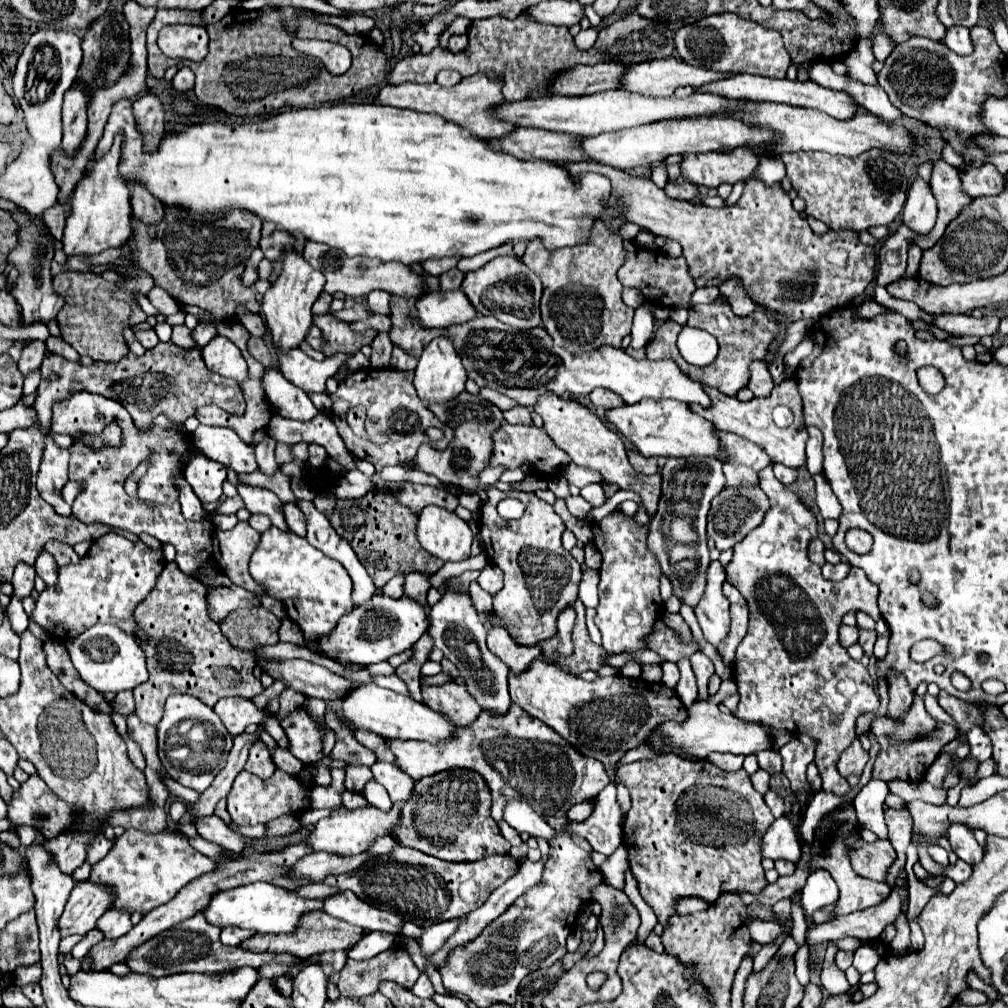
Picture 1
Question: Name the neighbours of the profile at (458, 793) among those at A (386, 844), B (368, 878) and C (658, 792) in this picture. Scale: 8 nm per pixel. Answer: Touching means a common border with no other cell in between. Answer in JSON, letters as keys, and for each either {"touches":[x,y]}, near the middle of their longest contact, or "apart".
{"A":{"touches":[396,838]},"B":{"touches":[450,861]},"C":"apart"}

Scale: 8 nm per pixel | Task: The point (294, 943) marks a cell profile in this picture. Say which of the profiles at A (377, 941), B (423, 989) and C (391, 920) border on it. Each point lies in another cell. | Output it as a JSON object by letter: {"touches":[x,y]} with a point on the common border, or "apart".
{"A":{"touches":[359,941]},"B":"apart","C":{"touches":[346,921]}}

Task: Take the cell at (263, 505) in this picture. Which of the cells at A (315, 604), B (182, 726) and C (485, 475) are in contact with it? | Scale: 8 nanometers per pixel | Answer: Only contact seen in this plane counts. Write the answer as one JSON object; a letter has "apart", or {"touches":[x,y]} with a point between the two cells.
{"A":{"touches":[280,528]},"B":"apart","C":"apart"}

